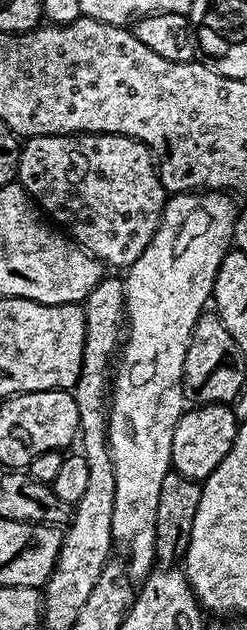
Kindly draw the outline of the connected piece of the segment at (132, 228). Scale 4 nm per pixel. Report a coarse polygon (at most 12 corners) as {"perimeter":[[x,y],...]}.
{"perimeter":[[32,136],[17,183],[103,265],[144,254],[168,193],[127,136]]}

